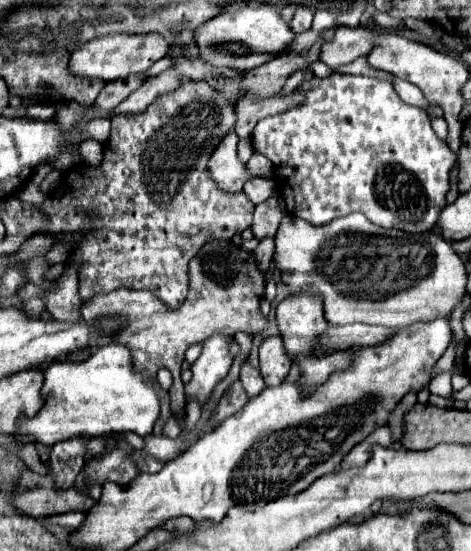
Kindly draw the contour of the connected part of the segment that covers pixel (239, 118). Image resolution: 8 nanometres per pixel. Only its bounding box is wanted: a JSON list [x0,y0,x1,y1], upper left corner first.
[234,92,300,138]

